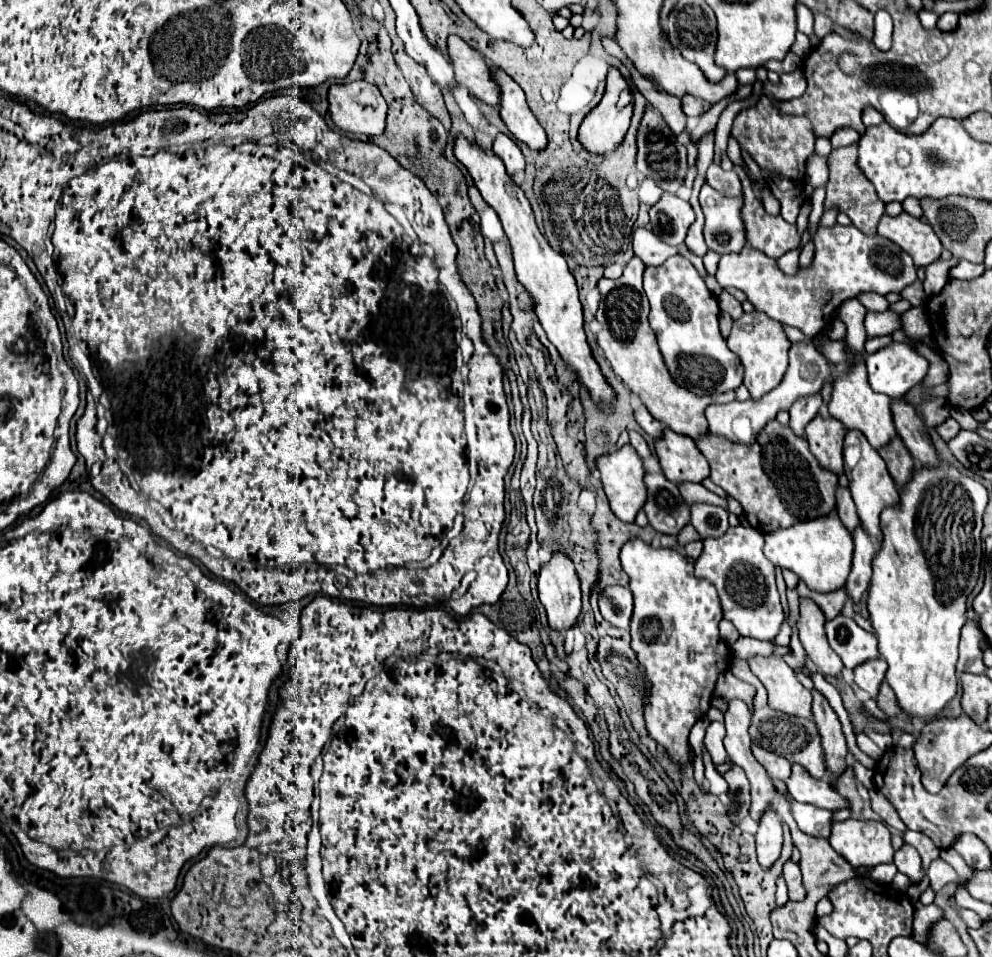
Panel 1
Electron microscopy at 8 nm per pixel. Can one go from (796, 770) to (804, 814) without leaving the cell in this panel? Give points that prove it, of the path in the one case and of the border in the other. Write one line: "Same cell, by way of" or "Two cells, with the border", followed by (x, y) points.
Two cells, with the border (789, 795), (799, 803), (814, 805), (815, 807), (828, 809), (829, 811), (833, 812)

